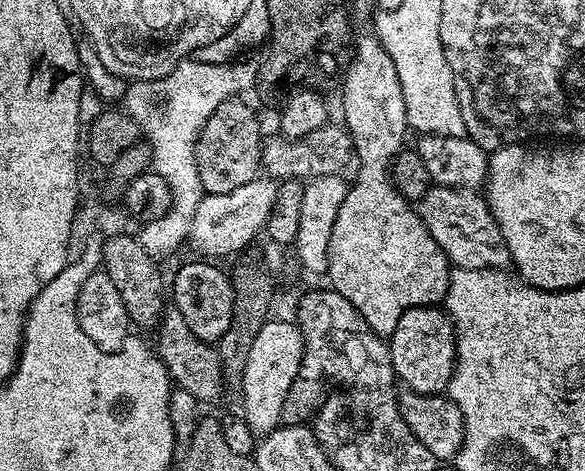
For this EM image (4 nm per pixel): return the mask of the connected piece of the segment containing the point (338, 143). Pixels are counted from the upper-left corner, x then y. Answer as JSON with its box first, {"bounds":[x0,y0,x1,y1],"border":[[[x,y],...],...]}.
{"bounds":[261,124,355,182],"border":[[[324,124],[319,130],[311,130],[311,134],[298,140],[266,139],[261,145],[261,167],[264,175],[277,182],[308,182],[318,176],[341,176],[349,159],[354,159],[355,149],[349,129],[337,124]]]}

